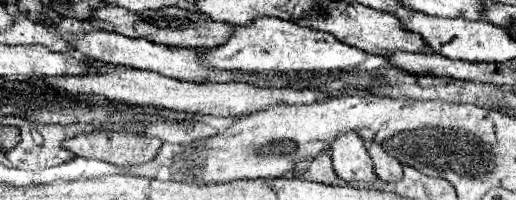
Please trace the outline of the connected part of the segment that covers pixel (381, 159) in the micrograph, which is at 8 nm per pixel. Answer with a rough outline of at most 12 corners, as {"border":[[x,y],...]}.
{"border":[[368,142],[376,176],[398,182],[402,164],[378,142]]}

